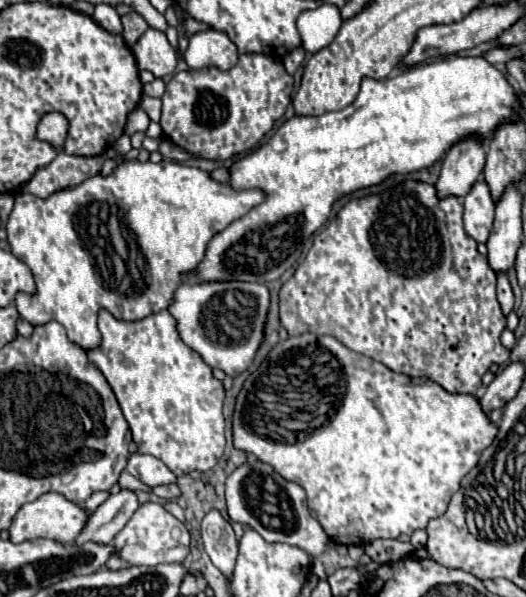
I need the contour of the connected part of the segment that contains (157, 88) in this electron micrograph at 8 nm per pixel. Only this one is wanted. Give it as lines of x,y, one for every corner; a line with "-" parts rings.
155,79
143,87
143,95
149,95
149,97
161,97
163,91
165,91
163,79

